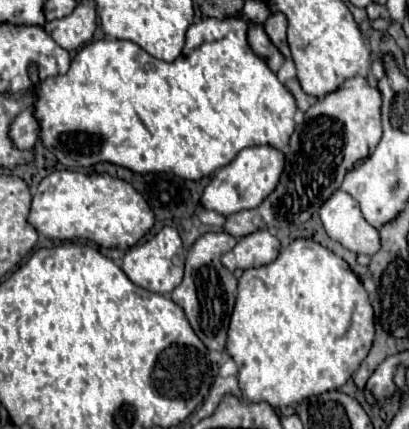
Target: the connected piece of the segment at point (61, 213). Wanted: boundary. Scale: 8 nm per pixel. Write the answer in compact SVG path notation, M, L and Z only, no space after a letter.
M56 170L46 176L34 194L30 224L52 240L90 240L102 248L132 248L154 226L154 212L132 184L110 174Z

